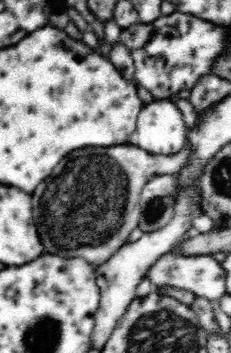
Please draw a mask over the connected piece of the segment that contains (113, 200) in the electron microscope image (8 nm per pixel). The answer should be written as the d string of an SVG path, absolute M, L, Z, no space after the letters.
M135 144L115 145L107 149L77 149L69 153L57 169L32 191L32 217L44 251L62 258L82 257L93 266L107 263L129 235L138 228L142 212L140 195L143 187L154 176L175 176L188 160L188 144L175 155L153 155Z

